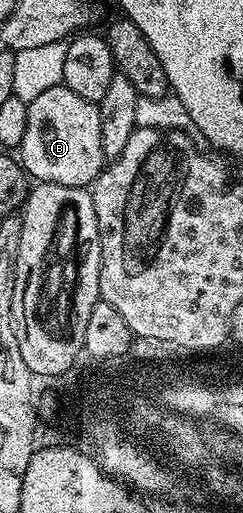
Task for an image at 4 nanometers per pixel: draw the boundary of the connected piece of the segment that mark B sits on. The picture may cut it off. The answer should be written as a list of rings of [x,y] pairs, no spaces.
[[[63,85],[46,89],[28,104],[26,137],[20,142],[18,158],[29,176],[42,183],[82,188],[95,183],[106,166],[99,106]]]

